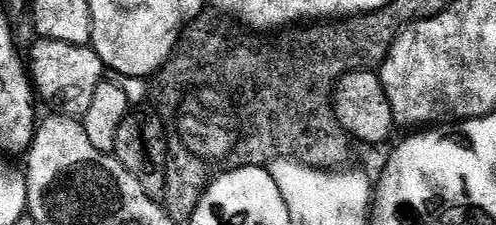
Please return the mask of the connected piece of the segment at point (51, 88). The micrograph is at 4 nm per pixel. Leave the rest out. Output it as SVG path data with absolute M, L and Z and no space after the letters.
M39 38L32 44L29 73L34 93L42 105L44 102L48 106L48 111L78 120L84 117L93 104L94 93L105 80L103 61L90 45L74 46L48 38Z

